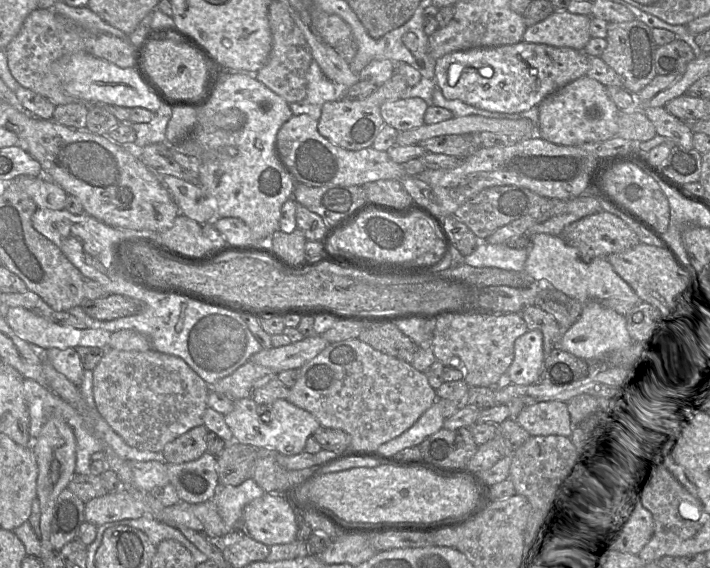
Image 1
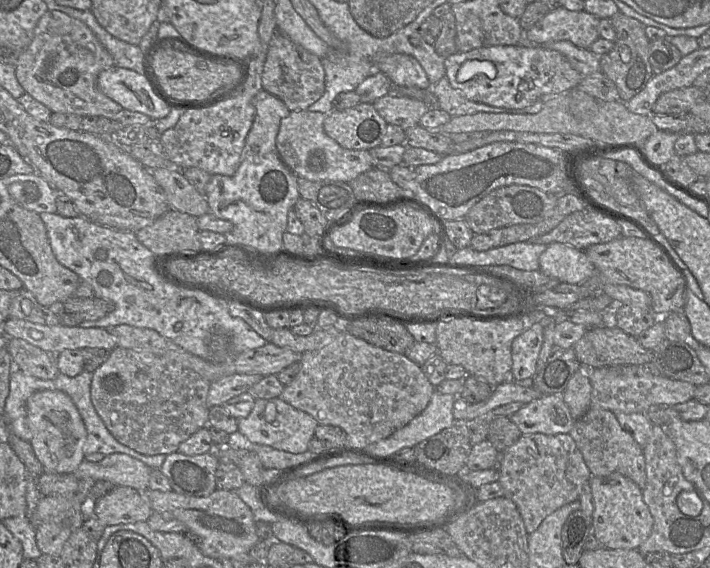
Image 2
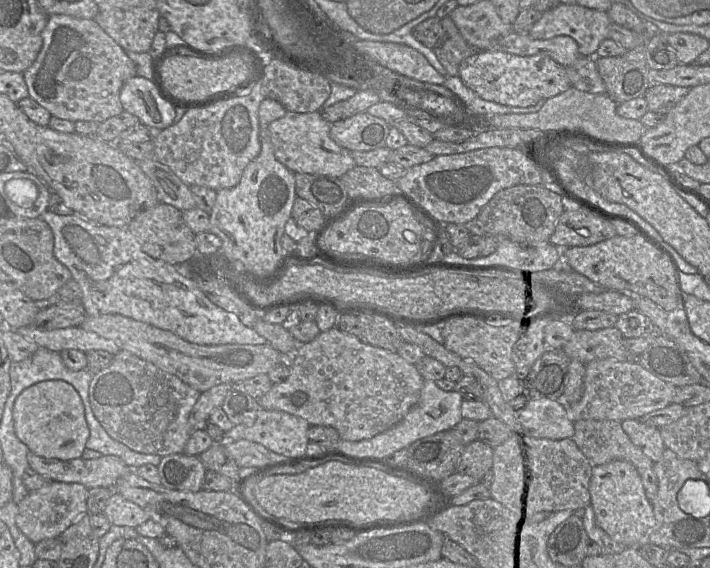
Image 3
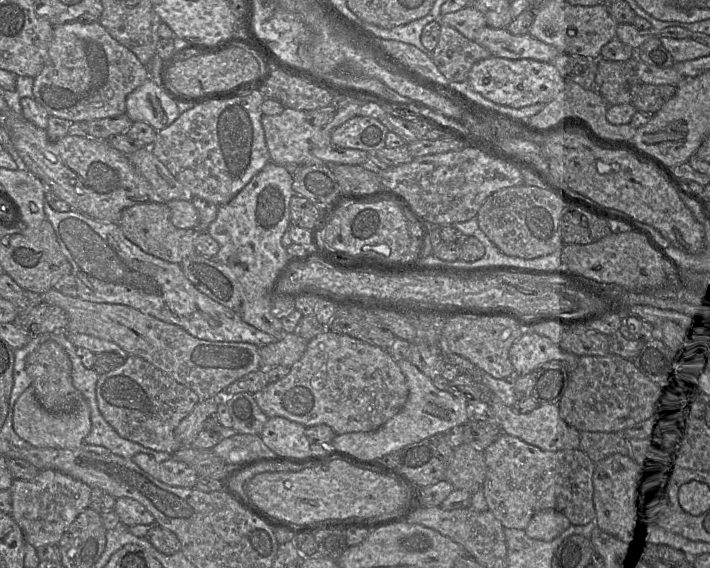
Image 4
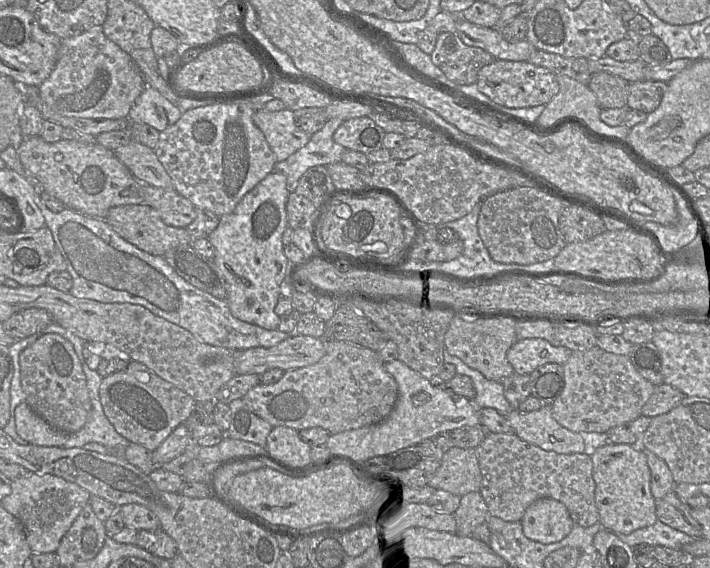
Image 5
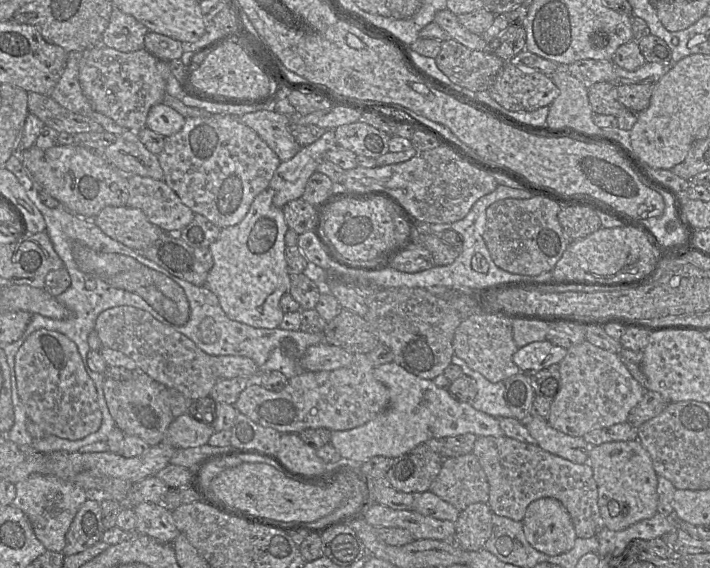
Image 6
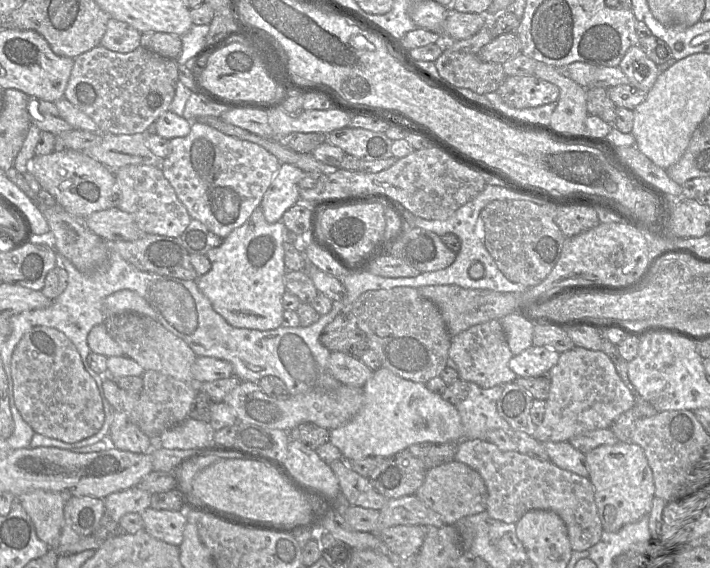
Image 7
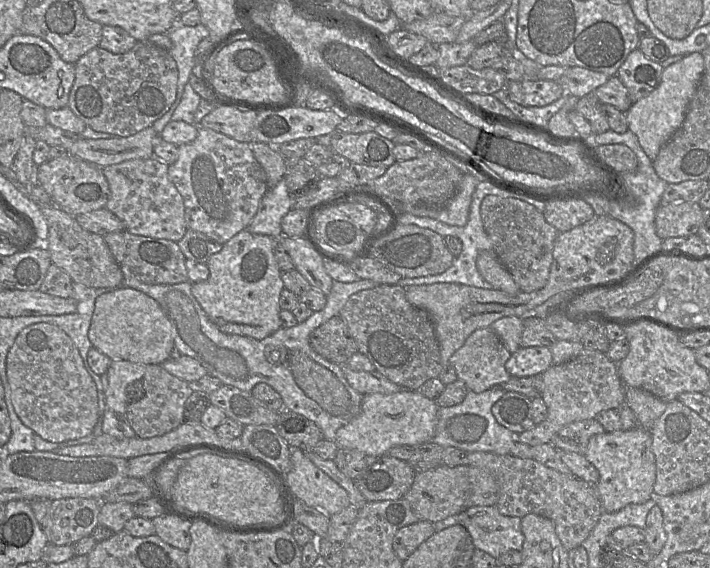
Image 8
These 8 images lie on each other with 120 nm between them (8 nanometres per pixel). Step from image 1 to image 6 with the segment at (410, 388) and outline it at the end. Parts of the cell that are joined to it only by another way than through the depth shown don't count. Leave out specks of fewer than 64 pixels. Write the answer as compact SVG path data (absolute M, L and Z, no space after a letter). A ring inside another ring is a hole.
M352 353L352 362L330 371L302 371L288 379L280 391L270 391L256 380L240 393L234 407L254 422L282 433L299 433L308 428L330 431L348 430L361 426L387 407L389 392L373 374L368 356Z

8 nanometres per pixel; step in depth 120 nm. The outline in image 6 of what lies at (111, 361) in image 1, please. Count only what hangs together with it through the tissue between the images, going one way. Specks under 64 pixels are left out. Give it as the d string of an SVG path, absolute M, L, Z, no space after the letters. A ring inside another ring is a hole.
M140 369L129 380L105 378L103 392L109 412L124 435L136 436L150 447L162 442L170 424L175 419L169 405L169 388L158 383Z

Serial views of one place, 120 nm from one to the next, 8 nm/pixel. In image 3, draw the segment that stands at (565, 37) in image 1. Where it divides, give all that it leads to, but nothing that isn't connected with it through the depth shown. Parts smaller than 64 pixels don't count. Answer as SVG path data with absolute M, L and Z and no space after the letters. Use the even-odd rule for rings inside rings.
M560 3L542 13L529 35L541 40L569 36L576 41L582 57L595 57L600 43L608 38L611 23L607 12Z

